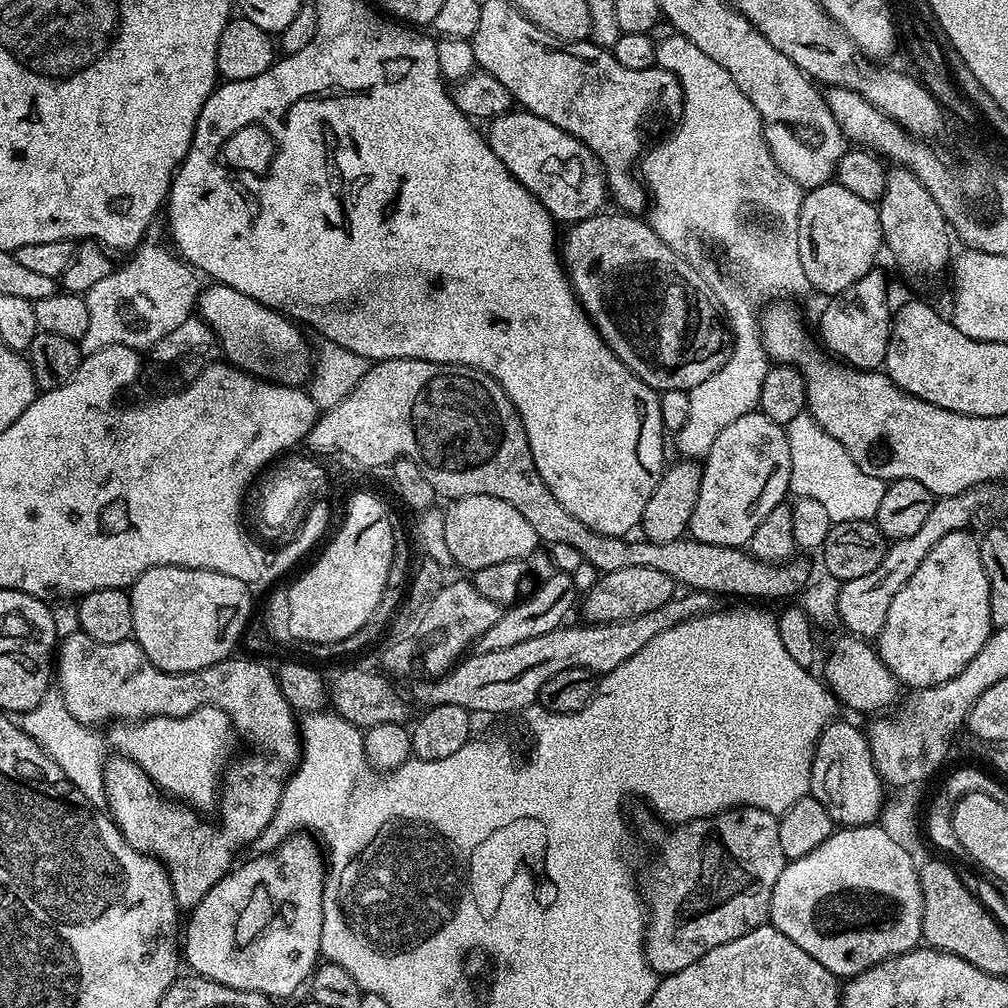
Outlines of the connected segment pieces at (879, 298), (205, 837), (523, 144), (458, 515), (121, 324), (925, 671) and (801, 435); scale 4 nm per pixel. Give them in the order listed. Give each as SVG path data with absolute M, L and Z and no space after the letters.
M880 270L867 272L854 286L831 297L820 312L819 343L825 352L849 368L876 370L886 358L886 346L892 336L893 309L888 309L888 280Z
M77 631L70 634L69 637L61 639L58 644L58 655L54 660L54 680L58 685L58 691L62 702L66 706L66 710L70 710L70 714L74 714L74 718L78 718L78 722L89 726L100 726L103 720L112 720L111 722L135 722L138 720L146 720L150 716L185 716L194 710L205 706L214 708L221 708L225 714L230 718L232 727L236 730L236 735L241 741L249 740L252 743L252 753L249 756L244 756L241 760L233 759L231 763L224 769L222 783L218 793L218 813L220 812L220 824L211 824L208 820L203 820L201 813L197 809L189 806L184 802L177 802L175 799L169 798L165 793L160 791L160 787L151 780L146 774L146 770L142 770L142 766L135 764L133 760L129 760L123 754L116 754L104 765L104 798L106 801L107 811L110 813L112 820L115 821L116 827L119 828L121 834L126 838L126 842L131 848L137 848L140 852L146 852L156 857L161 864L164 865L168 872L168 877L172 883L174 890L174 898L176 899L177 909L191 910L198 906L198 902L202 902L202 898L206 898L206 894L210 894L210 890L214 890L214 886L219 880L228 872L231 872L234 867L232 859L236 856L236 851L239 850L243 844L249 846L255 845L256 839L259 838L266 830L266 826L270 826L270 822L274 818L274 814L278 810L278 802L284 793L284 783L287 782L288 777L296 771L296 765L300 762L300 754L302 751L302 741L300 738L300 725L298 723L298 716L293 708L286 700L282 690L279 688L277 680L277 673L271 668L268 669L266 665L259 664L259 659L248 658L252 660L236 660L237 658L229 658L218 662L214 666L206 666L202 670L194 670L193 672L164 672L158 666L154 666L150 662L150 658L146 658L146 654L142 650L142 646L137 644L135 639L129 638L122 642L94 642L94 638L90 638L90 634Z
M513 110L492 117L486 128L486 139L494 154L502 158L506 170L510 170L510 174L538 198L553 221L585 220L605 207L609 199L608 178L599 158L578 142L578 138L554 126L554 122L546 122L546 118L538 118L533 112Z
M467 496L453 500L447 506L449 508L443 509L446 547L453 561L467 570L511 560L527 561L528 555L541 543L538 534L534 534L534 526L530 526L530 522L526 522L510 502L502 502L502 498Z
M155 234L145 236L128 258L128 264L122 270L113 269L110 275L106 275L84 294L89 311L89 325L83 338L78 342L83 357L96 354L98 350L110 345L148 350L195 313L202 291L202 283L200 284L198 280L199 273L191 265L184 263L175 251L167 252Z
M965 530L946 534L946 538L942 538L942 542L938 542L938 546L934 546L934 550L930 550L930 554L926 554L922 566L918 566L918 570L914 570L914 574L910 574L906 586L902 586L902 590L898 590L898 594L894 594L894 602L890 602L890 611L886 613L886 626L882 626L879 636L875 637L874 647L879 652L882 662L895 674L901 685L907 686L909 689L931 688L933 684L941 684L954 678L967 666L970 658L974 658L974 654L978 654L978 650L982 650L982 646L986 646L986 638L994 630L990 618L990 582L986 578L986 570L982 570L979 539L975 535L972 537L970 533L971 531Z
M807 411L798 414L794 422L786 426L790 442L790 489L797 497L814 496L822 500L826 514L830 514L833 524L875 521L878 505L882 503L885 481L858 470L858 462L846 454L846 446L838 438L830 438L822 426Z

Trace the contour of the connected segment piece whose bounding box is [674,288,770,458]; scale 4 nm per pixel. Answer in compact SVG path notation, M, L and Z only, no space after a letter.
M728 288L724 296L722 292L722 307L732 329L732 353L722 370L710 374L706 382L687 389L690 412L686 424L674 436L676 448L681 452L679 455L684 458L707 456L710 446L714 446L714 438L718 438L730 422L742 418L742 414L757 411L762 382L770 367L770 357L764 348L764 339L760 337L761 321L758 319L758 308L756 312L755 298L747 296L740 288Z

